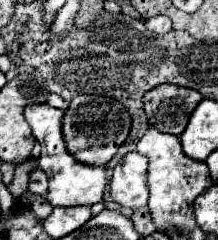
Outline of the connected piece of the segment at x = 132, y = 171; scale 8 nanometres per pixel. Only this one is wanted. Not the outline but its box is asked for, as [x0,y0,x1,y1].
[110,151,149,209]

